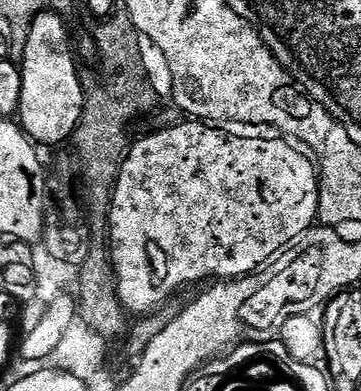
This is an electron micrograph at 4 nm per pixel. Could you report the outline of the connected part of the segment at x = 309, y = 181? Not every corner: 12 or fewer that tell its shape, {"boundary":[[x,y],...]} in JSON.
{"boundary":[[281,137],[134,142],[109,202],[121,306],[259,269],[318,222]]}

